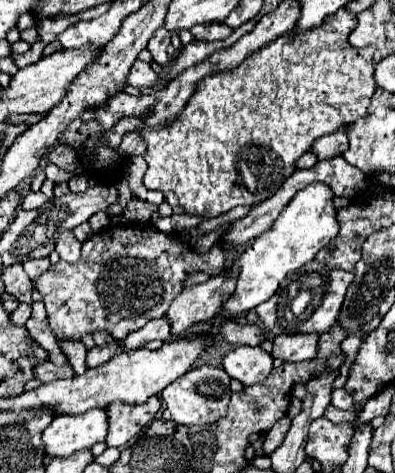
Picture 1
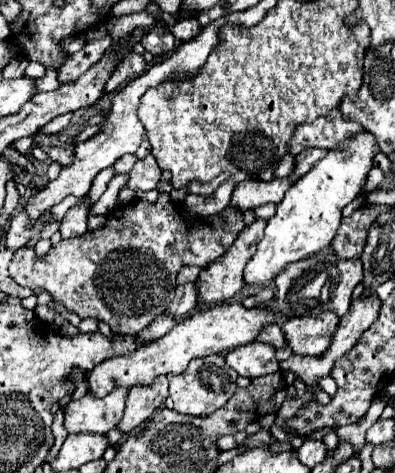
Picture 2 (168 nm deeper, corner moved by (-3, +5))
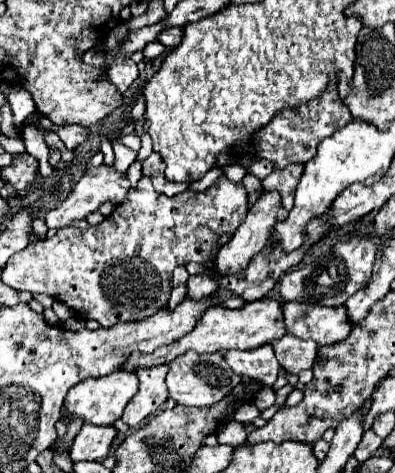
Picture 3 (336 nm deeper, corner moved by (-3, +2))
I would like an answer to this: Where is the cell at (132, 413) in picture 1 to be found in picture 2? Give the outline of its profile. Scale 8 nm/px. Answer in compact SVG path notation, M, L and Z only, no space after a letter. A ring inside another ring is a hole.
M158 376L156 384L150 384L148 388L130 388L128 400L126 400L126 412L120 420L118 428L122 432L132 432L142 422L146 422L156 408L168 398L168 380L166 376Z

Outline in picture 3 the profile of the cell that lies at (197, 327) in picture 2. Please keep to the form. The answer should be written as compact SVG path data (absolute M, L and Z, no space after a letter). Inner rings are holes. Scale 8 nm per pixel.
M258 299L246 303L242 309L228 309L222 305L208 307L206 313L196 321L194 329L186 333L184 337L176 339L172 345L160 347L154 353L132 353L126 363L124 371L136 371L140 367L158 367L172 363L178 355L196 349L196 353L216 353L216 351L228 351L228 349L256 349L260 345L270 343L272 339L280 339L286 333L284 329L284 319L282 319L282 305L276 299Z

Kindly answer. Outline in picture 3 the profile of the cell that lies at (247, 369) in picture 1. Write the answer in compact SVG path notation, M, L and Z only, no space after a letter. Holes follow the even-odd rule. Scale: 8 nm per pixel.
M262 345L250 351L226 351L224 359L236 375L258 379L268 387L274 385L280 369L280 363L276 361L272 345Z

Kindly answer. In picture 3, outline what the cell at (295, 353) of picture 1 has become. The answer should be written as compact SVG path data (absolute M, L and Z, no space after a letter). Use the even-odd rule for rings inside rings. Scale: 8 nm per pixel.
M284 303L286 331L300 339L312 339L318 347L330 347L346 339L352 331L344 307L304 307L304 303Z

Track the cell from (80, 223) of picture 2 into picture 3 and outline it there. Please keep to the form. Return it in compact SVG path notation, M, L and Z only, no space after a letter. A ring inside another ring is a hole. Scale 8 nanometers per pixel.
M96 167L96 171L86 171L82 175L82 179L74 185L74 189L68 193L68 197L54 209L50 209L46 213L46 225L48 229L64 229L68 225L72 225L74 221L80 221L80 219L86 219L92 211L96 211L102 203L106 201L112 201L114 205L122 203L126 199L126 193L130 191L130 181L120 175L114 167Z

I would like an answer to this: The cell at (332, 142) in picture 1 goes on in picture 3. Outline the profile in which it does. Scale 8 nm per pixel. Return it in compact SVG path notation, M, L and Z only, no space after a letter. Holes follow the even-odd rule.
M294 163L294 165L286 165L284 169L276 169L274 173L270 173L262 185L270 191L280 191L282 195L282 205L290 211L292 209L292 199L294 199L294 189L296 189L296 183L300 179L304 171L304 163Z

